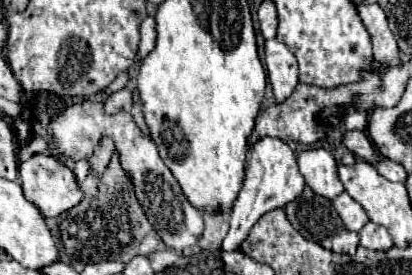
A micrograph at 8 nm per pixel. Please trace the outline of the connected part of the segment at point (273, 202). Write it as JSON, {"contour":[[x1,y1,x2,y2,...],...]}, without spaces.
{"contour":[[261,137,253,147,249,149,249,161,247,161,247,173,243,189,237,197,237,203,233,205,233,211,229,215,229,233,223,239,221,249,223,251,237,251,241,243,245,241,251,227,257,223,257,219,277,207,285,207,285,203,293,201,297,195,301,195,305,187,305,179,301,177,297,169,297,159,291,147,277,137]]}

